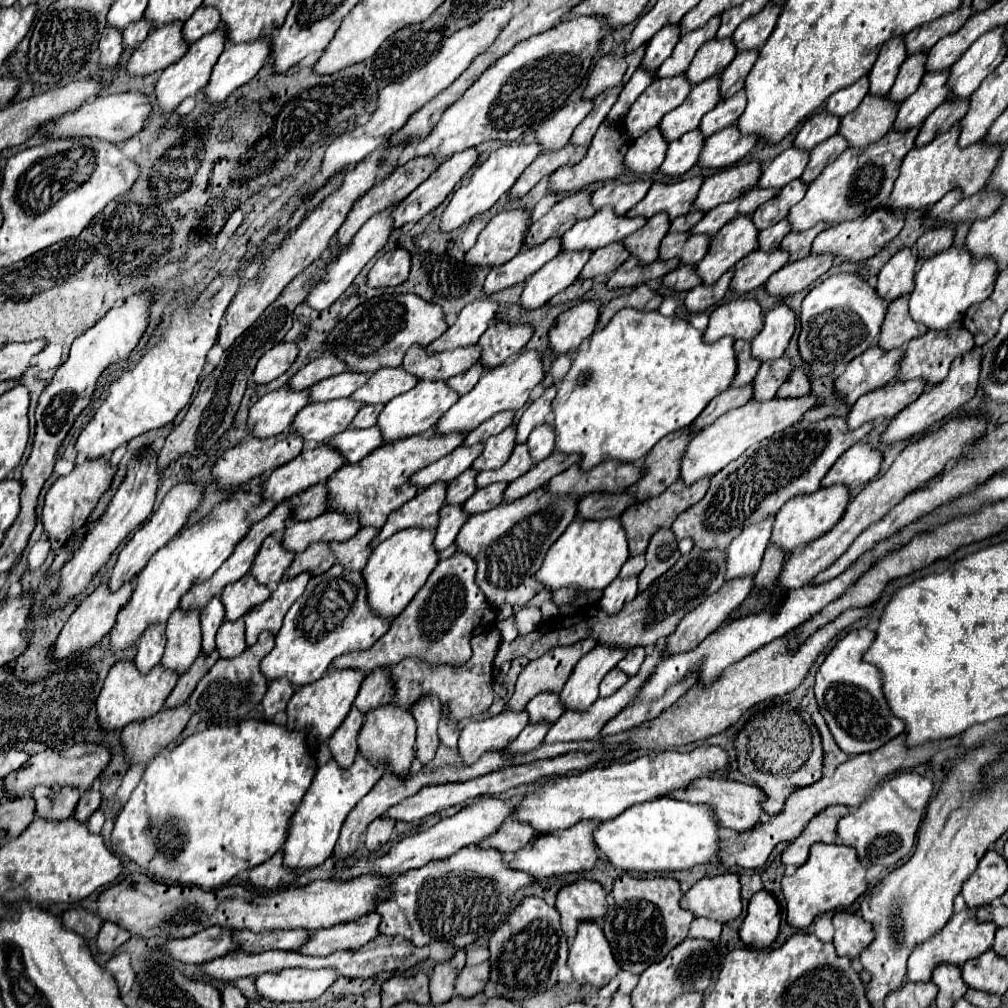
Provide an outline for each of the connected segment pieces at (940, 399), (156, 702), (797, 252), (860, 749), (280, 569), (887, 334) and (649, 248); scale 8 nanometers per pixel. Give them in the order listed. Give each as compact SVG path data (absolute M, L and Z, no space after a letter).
M974 347L972 351L968 351L966 357L956 357L952 361L950 373L944 381L930 385L928 391L924 391L912 405L908 405L908 409L904 409L896 415L896 419L890 423L890 427L882 435L882 445L894 445L902 439L908 439L912 435L926 431L932 423L944 419L952 411L960 409L968 399L972 399L976 393L976 387L978 387L978 379L980 379L980 363L982 363L982 349L980 347Z
M134 661L114 663L96 701L102 729L122 729L132 721L140 721L156 715L164 707L164 701L172 693L176 681L178 681L178 673L172 669L164 669L162 665L152 667L148 673L140 673Z
M820 221L818 225L814 225L812 229L808 231L800 231L800 233L788 233L782 241L782 249L790 251L790 261L798 261L800 257L808 257L810 255L810 247L812 247L812 241L816 239L818 233L822 233L824 229L828 229L830 225L826 221Z
M854 629L840 639L816 671L814 695L822 717L826 719L838 747L848 755L870 753L904 733L904 723L894 717L882 695L880 675L874 665L864 663L860 657L872 645L874 633L870 629Z
M272 535L264 541L260 553L256 555L256 561L250 569L250 573L256 577L258 583L264 585L276 585L284 579L284 573L288 571L288 567L294 561L292 551L288 551L282 545L282 537L280 535Z
M900 295L888 305L878 345L890 351L908 345L908 341L912 341L912 337L916 335L920 335L920 325L908 313L908 295Z
M658 213L648 219L648 223L638 229L636 233L628 235L624 239L624 245L628 251L636 257L640 257L642 263L652 263L658 259L658 247L664 235L670 231L670 217L668 213Z

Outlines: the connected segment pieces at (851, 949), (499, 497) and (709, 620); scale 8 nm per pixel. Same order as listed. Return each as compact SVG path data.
M838 911L834 913L834 947L836 953L846 955L850 959L856 959L872 941L874 941L874 929L868 921L858 917L856 913Z
M492 483L484 489L478 489L464 505L466 513L474 515L474 513L482 513L482 511L488 511L496 505L500 505L504 501L504 489L508 487L508 483Z
M752 575L726 581L714 595L710 595L702 605L698 605L692 613L688 613L680 621L680 625L676 627L676 633L672 633L672 637L666 639L668 641L668 655L672 655L672 653L686 653L686 651L696 649L696 645L700 645L710 633L714 633L718 629L718 625L724 621L724 617L728 617L728 613L732 609L736 609L736 607L740 607L744 603L744 599L752 591L752 583L754 583L754 577Z

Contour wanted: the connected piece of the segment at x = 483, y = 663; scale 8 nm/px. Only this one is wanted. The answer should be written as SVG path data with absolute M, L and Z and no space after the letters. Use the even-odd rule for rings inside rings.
M498 631L476 635L472 639L474 655L470 657L468 663L458 665L458 667L452 667L452 665L428 665L426 661L420 661L418 657L408 657L408 659L400 661L392 669L392 677L394 677L394 683L396 683L394 703L408 709L424 693L436 693L442 703L450 705L450 717L456 723L466 719L466 717L484 713L490 707L492 699L494 699L492 663L494 663L494 657L496 657L496 651L498 651L500 643L502 643L502 639L500 639Z

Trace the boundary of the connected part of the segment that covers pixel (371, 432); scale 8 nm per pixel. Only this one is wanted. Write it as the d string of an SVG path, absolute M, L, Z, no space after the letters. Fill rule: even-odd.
M348 427L344 433L336 435L328 443L336 447L346 457L348 463L358 463L360 459L370 455L374 449L384 445L384 437L378 427L368 427L368 429Z

